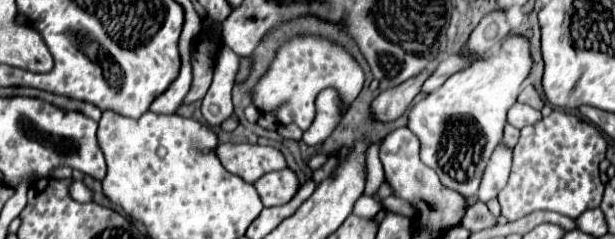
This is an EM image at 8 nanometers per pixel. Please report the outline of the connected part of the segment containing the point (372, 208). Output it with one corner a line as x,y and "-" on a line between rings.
364,194
362,198
358,198
358,202
356,202
356,206
354,206
354,214
374,218
374,216
378,214
378,202
376,202
374,198
370,198
370,196

